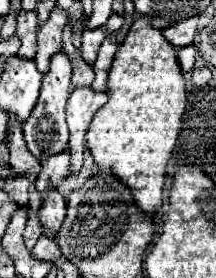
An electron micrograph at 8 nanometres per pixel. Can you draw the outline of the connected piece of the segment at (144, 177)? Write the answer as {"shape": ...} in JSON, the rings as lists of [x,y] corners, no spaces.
{"shape":[[[140,17],[130,27],[124,43],[118,47],[114,63],[108,73],[108,103],[96,113],[86,133],[86,147],[90,149],[98,171],[114,175],[120,179],[130,191],[136,205],[144,211],[156,211],[162,205],[162,185],[166,177],[166,163],[172,157],[172,149],[176,145],[180,133],[180,121],[184,113],[186,101],[186,79],[180,71],[176,49],[164,39],[162,31],[150,25],[148,17]]]}

